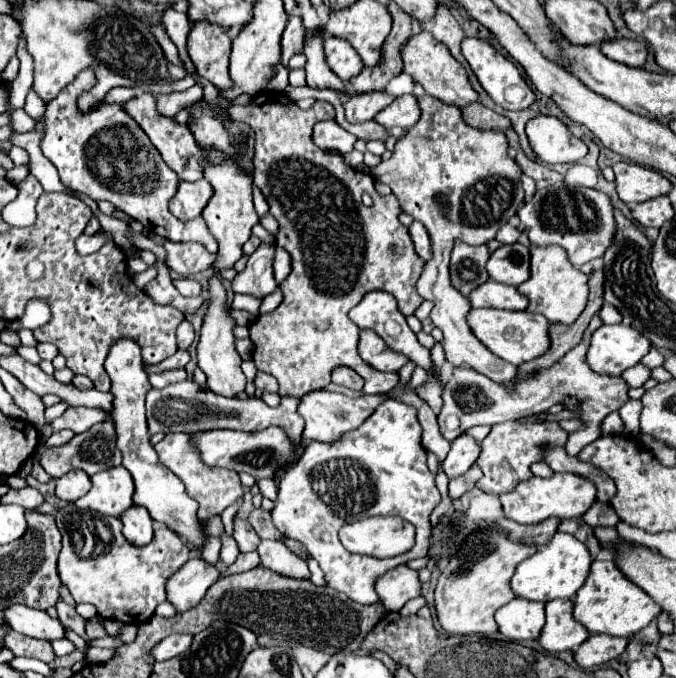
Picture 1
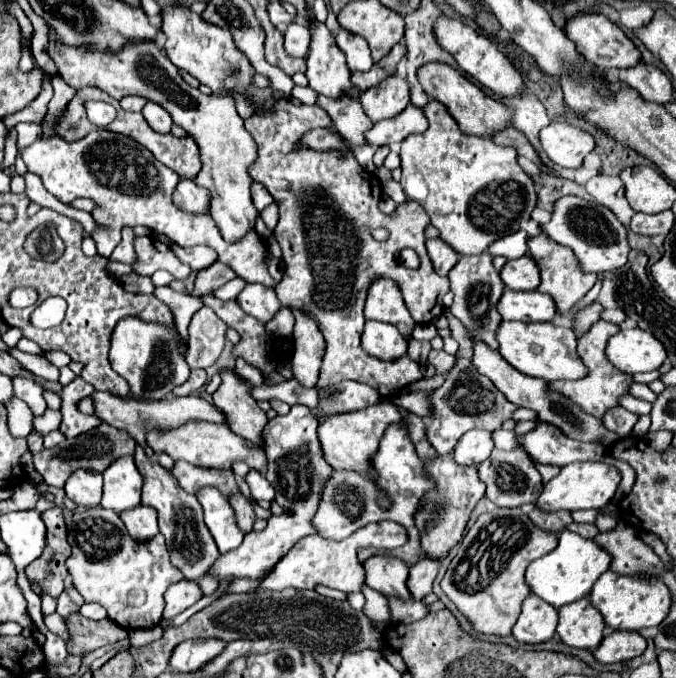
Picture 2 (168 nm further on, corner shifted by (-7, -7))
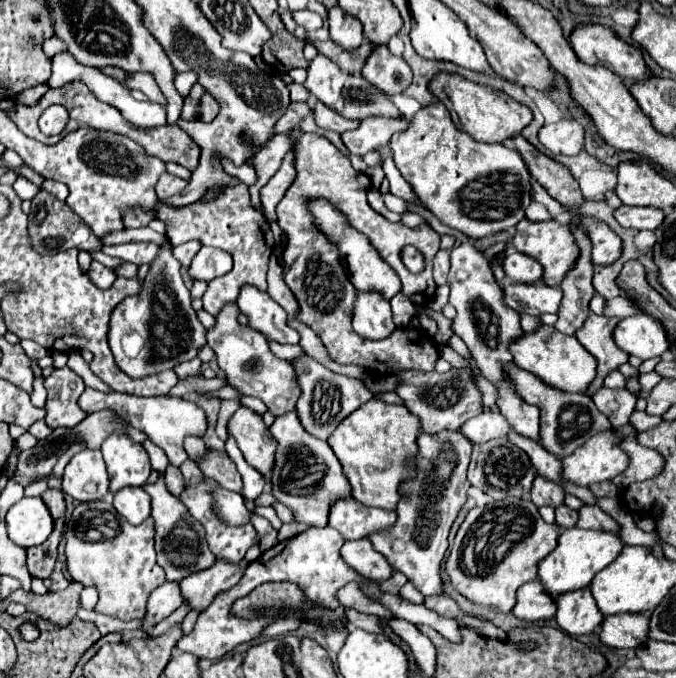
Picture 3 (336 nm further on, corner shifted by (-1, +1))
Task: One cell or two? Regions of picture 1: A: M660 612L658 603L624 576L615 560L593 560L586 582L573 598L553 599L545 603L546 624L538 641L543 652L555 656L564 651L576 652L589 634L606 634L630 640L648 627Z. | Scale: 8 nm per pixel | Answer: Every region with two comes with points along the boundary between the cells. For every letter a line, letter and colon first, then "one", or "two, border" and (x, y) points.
A: two, border (571, 599), (572, 616), (589, 633)

